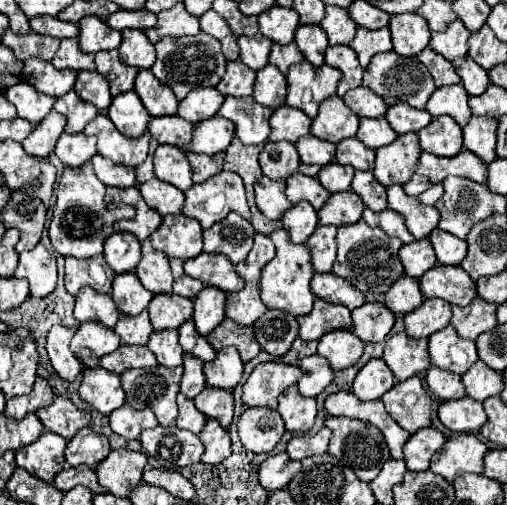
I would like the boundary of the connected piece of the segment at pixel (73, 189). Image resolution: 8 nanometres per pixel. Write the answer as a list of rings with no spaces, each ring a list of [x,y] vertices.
[[[90,163],[82,165],[82,167],[64,167],[60,185],[58,185],[58,199],[54,205],[54,217],[48,229],[52,247],[64,255],[64,257],[78,257],[78,259],[86,259],[86,257],[94,257],[94,255],[102,255],[104,251],[104,241],[106,237],[110,237],[110,233],[114,233],[114,215],[106,209],[104,205],[104,183],[96,177],[94,169]]]

